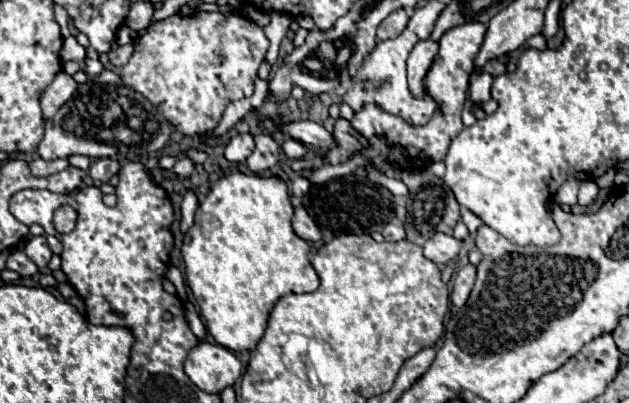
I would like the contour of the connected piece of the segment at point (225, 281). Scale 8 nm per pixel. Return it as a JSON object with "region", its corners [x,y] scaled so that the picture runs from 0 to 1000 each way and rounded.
{"region":[[[369,427],[362,437],[353,437],[347,442],[347,452],[337,462],[337,471],[331,476],[328,496],[315,511],[312,521],[312,541],[308,541],[308,561],[293,581],[293,610],[289,610],[289,640],[293,640],[294,685],[315,759],[318,759],[318,784],[321,794],[328,794],[328,814],[331,824],[340,834],[340,844],[350,854],[350,859],[359,859],[372,873],[382,873],[382,868],[404,868],[404,859],[410,854],[410,844],[417,839],[420,819],[423,819],[423,799],[426,799],[426,784],[429,784],[429,769],[432,759],[455,730],[461,730],[464,720],[502,720],[509,710],[509,695],[506,695],[506,680],[502,670],[496,665],[493,645],[490,645],[490,600],[474,591],[461,561],[461,541],[464,541],[464,511],[461,511],[461,486],[458,486],[458,467],[455,467],[455,452],[439,442],[439,437],[410,437],[410,432],[388,432],[388,427]]]}

